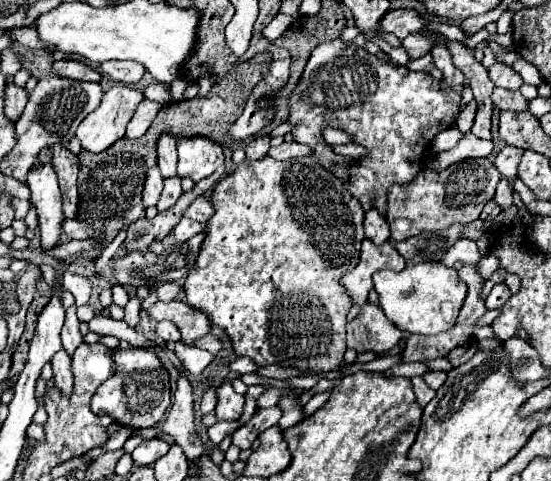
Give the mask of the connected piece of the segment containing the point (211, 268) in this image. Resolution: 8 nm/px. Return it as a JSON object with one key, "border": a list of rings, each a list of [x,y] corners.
{"border":[[[267,155],[267,157],[253,161],[253,163],[239,163],[231,175],[227,175],[223,181],[219,181],[215,185],[209,201],[211,201],[215,213],[205,225],[205,239],[201,243],[199,257],[185,279],[185,301],[191,307],[201,309],[203,313],[209,313],[211,321],[231,337],[235,353],[253,359],[257,365],[273,365],[275,363],[275,365],[285,365],[285,367],[297,367],[301,371],[309,371],[309,375],[339,369],[341,361],[343,361],[343,353],[347,349],[345,325],[347,325],[347,313],[351,309],[351,295],[347,293],[345,285],[341,283],[341,277],[345,275],[345,271],[349,271],[357,265],[359,249],[365,239],[365,235],[363,235],[365,211],[361,209],[357,197],[353,197],[345,189],[341,179],[337,179],[331,171],[327,171],[323,165],[319,165],[311,157],[275,161]]]}

